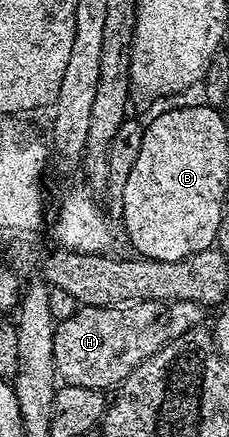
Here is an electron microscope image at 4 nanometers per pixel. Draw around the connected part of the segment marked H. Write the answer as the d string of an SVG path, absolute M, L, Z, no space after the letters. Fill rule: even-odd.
M135 300L132 304L107 308L78 307L71 318L60 321L53 330L53 366L65 384L87 386L102 390L116 389L137 369L140 363L156 351L162 350L173 339L187 334L193 328L202 327L206 309L195 302L186 300Z

